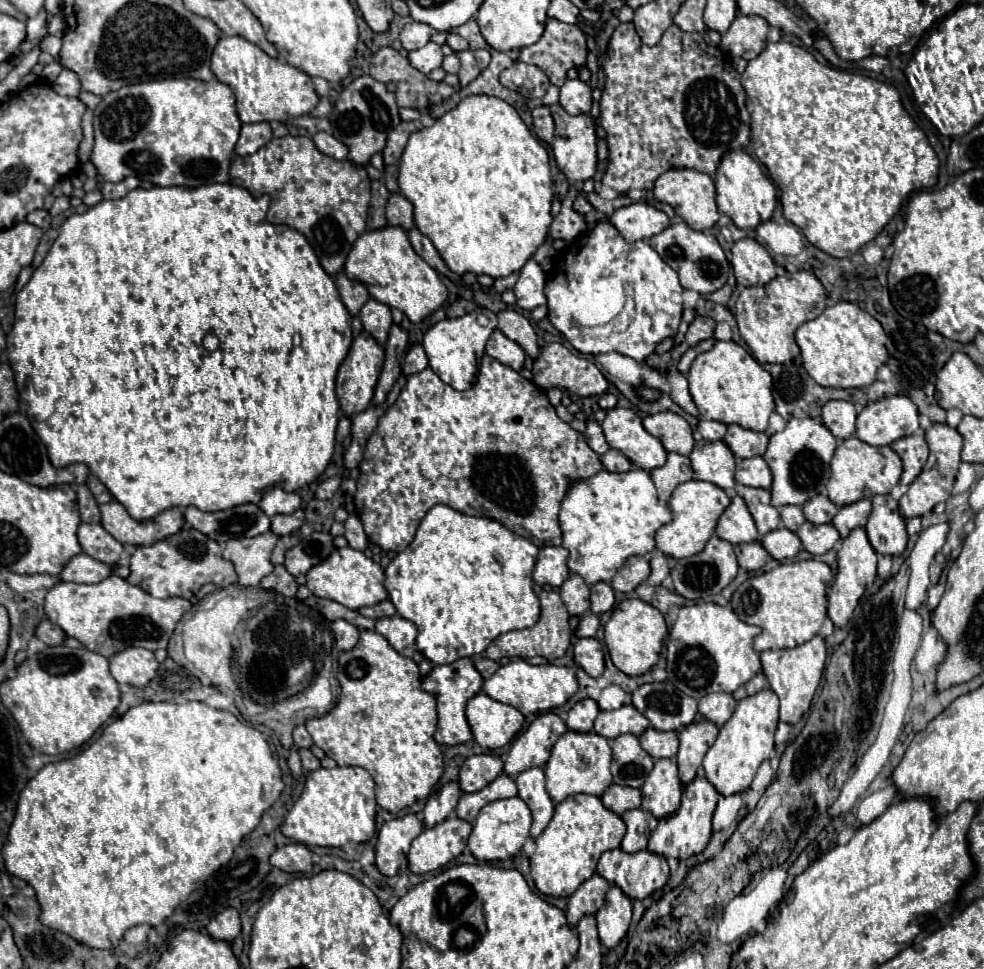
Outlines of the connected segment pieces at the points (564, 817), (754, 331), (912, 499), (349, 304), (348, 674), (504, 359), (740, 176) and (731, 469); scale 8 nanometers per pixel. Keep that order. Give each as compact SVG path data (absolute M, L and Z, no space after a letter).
M569 795L555 805L553 819L549 821L547 829L535 839L537 849L531 857L531 877L535 881L535 887L543 895L569 897L585 879L595 873L601 853L621 845L623 835L623 819L611 809L603 807L597 795Z
M809 271L785 273L763 287L745 287L735 301L735 319L739 333L759 363L791 361L799 355L799 347L793 339L797 327L819 317L819 313L823 313L827 307L825 299L825 287Z
M933 423L927 431L925 431L925 439L929 443L929 459L921 471L921 475L909 485L909 491L899 499L899 513L909 519L909 517L921 517L925 513L929 513L937 503L943 503L951 497L953 491L953 481L955 481L955 473L957 467L961 463L959 455L961 455L961 447L963 447L963 437L957 429L949 427L947 423Z
M339 271L339 273L335 275L335 285L337 285L339 295L341 295L345 307L349 309L349 313L351 313L351 315L357 315L359 309L361 309L361 307L365 305L365 301L369 299L369 293L367 293L365 285L359 283L359 281L351 281L343 271Z
M363 631L355 649L343 651L339 655L337 679L341 683L341 697L337 707L333 707L323 717L313 717L305 723L313 743L321 747L327 757L335 759L337 765L345 763L367 769L375 781L377 803L389 813L399 813L415 801L429 797L443 773L443 753L433 739L437 725L435 697L421 689L417 663L399 655L377 631Z
M493 331L489 341L487 341L487 355L501 361L503 365L513 367L515 371L519 371L523 367L525 361L525 351L511 339L507 339L503 333Z
M743 149L727 151L713 175L715 189L717 189L717 207L721 213L733 219L733 223L741 229L755 229L759 223L771 219L775 203L777 203L777 191L773 181L763 173L759 163L747 155Z
M697 441L693 453L689 455L695 477L709 481L721 489L731 489L735 485L735 455L725 441Z

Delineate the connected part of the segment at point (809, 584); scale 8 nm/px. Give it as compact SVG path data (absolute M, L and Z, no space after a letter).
M815 559L779 563L771 571L745 579L733 593L731 607L741 621L763 629L753 641L755 651L797 647L815 637L827 615L827 585L831 579L829 565Z

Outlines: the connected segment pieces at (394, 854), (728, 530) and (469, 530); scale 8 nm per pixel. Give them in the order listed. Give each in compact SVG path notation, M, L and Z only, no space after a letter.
M407 813L403 817L395 817L387 823L383 823L375 855L377 855L377 869L383 875L395 875L399 871L399 865L403 857L409 853L411 841L423 831L423 821L415 813Z
M733 495L729 507L723 511L723 515L717 521L717 531L715 531L721 539L739 545L739 543L749 543L749 541L757 541L759 533L755 527L755 521L743 501L743 497Z
M435 505L423 517L411 545L385 569L385 589L397 613L417 625L419 653L437 665L445 665L463 657L481 655L497 635L537 623L539 599L531 579L537 551L533 543L511 533L495 519L469 517L447 505Z

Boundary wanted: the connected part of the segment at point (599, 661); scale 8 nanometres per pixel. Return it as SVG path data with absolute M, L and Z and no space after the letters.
M593 637L577 639L575 643L575 661L585 669L587 675L599 677L603 673L603 649L601 643Z

